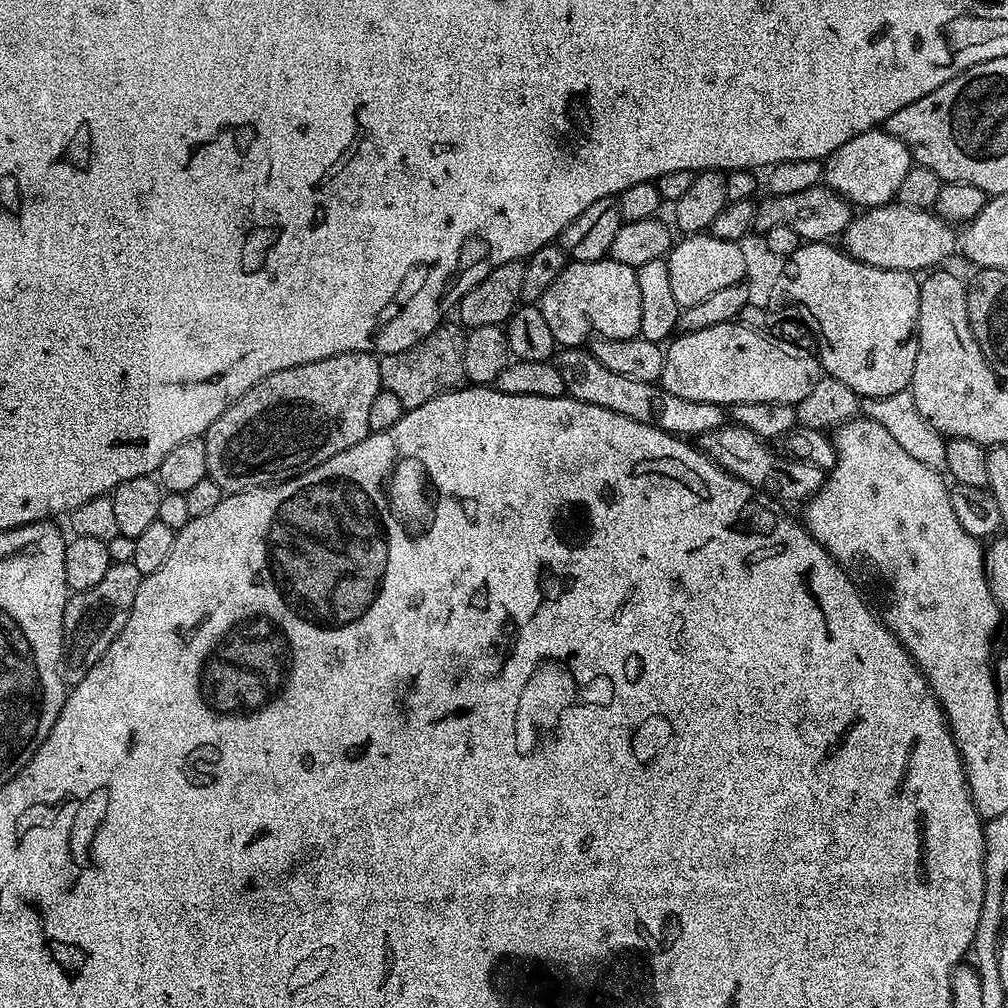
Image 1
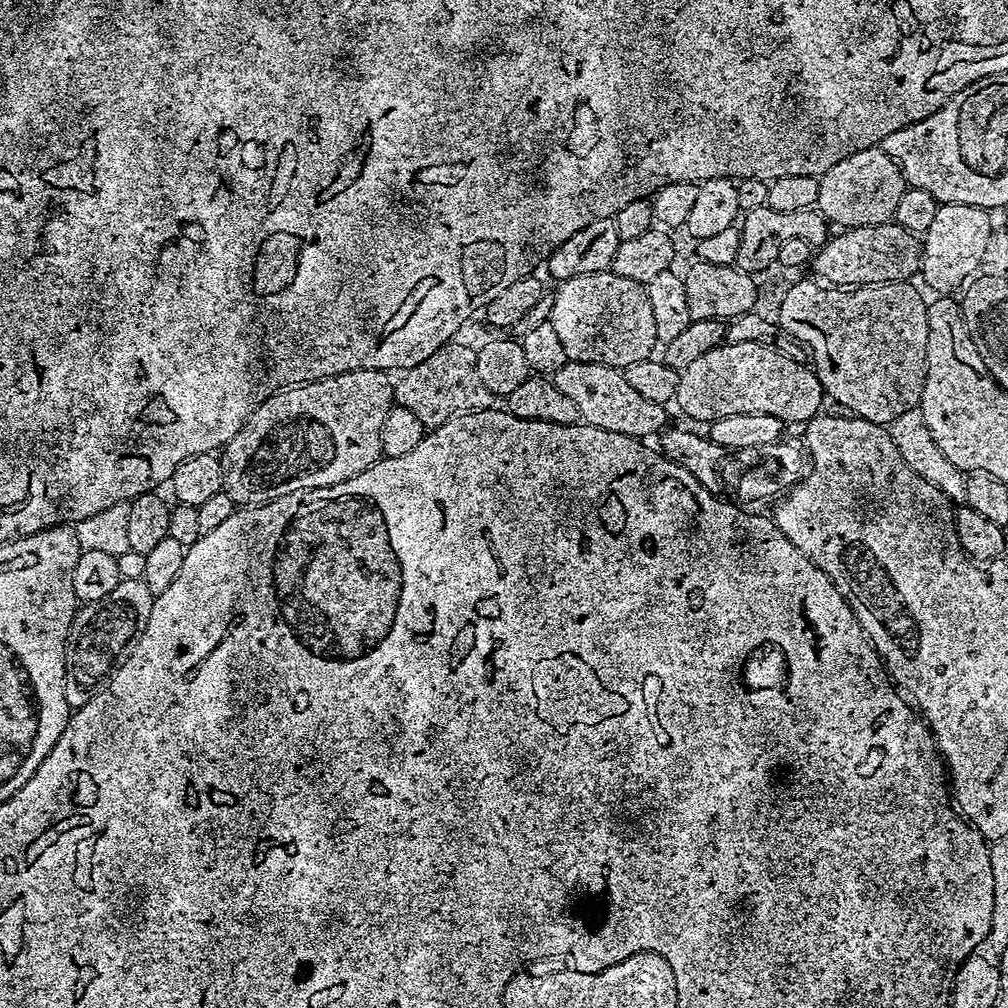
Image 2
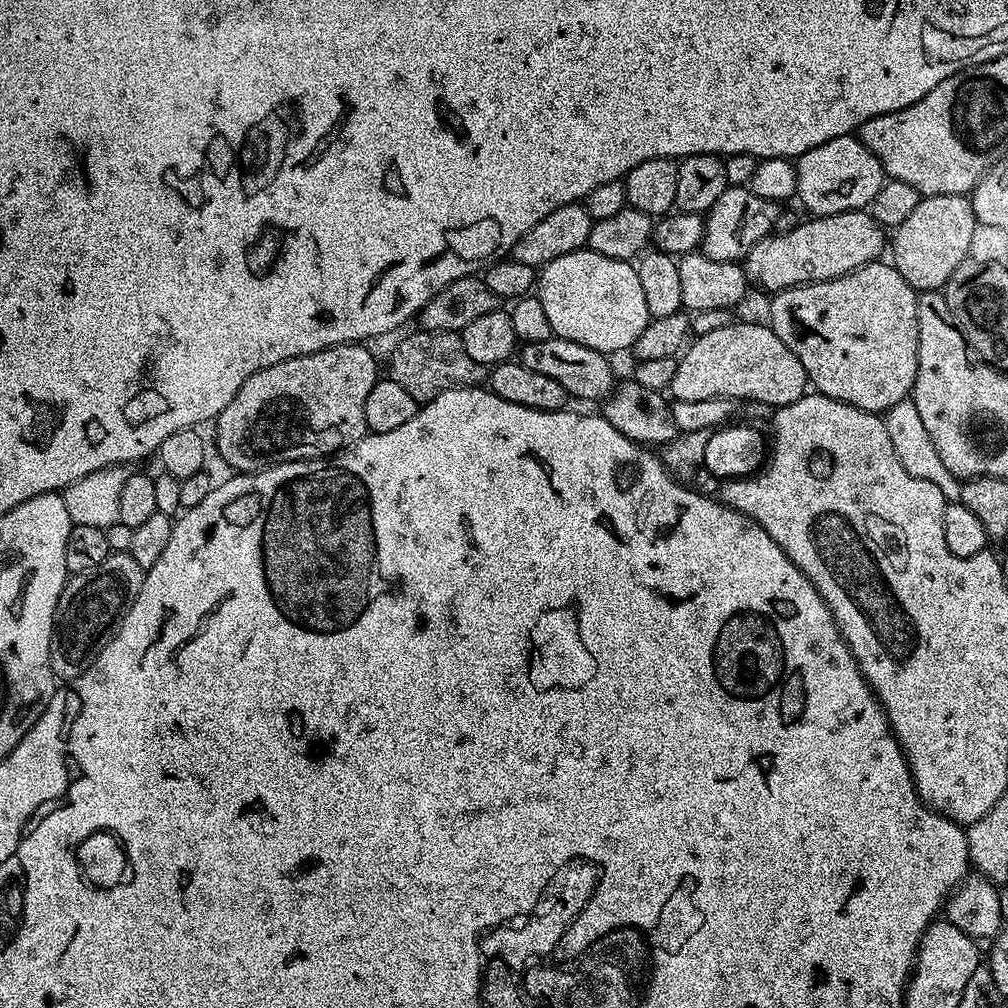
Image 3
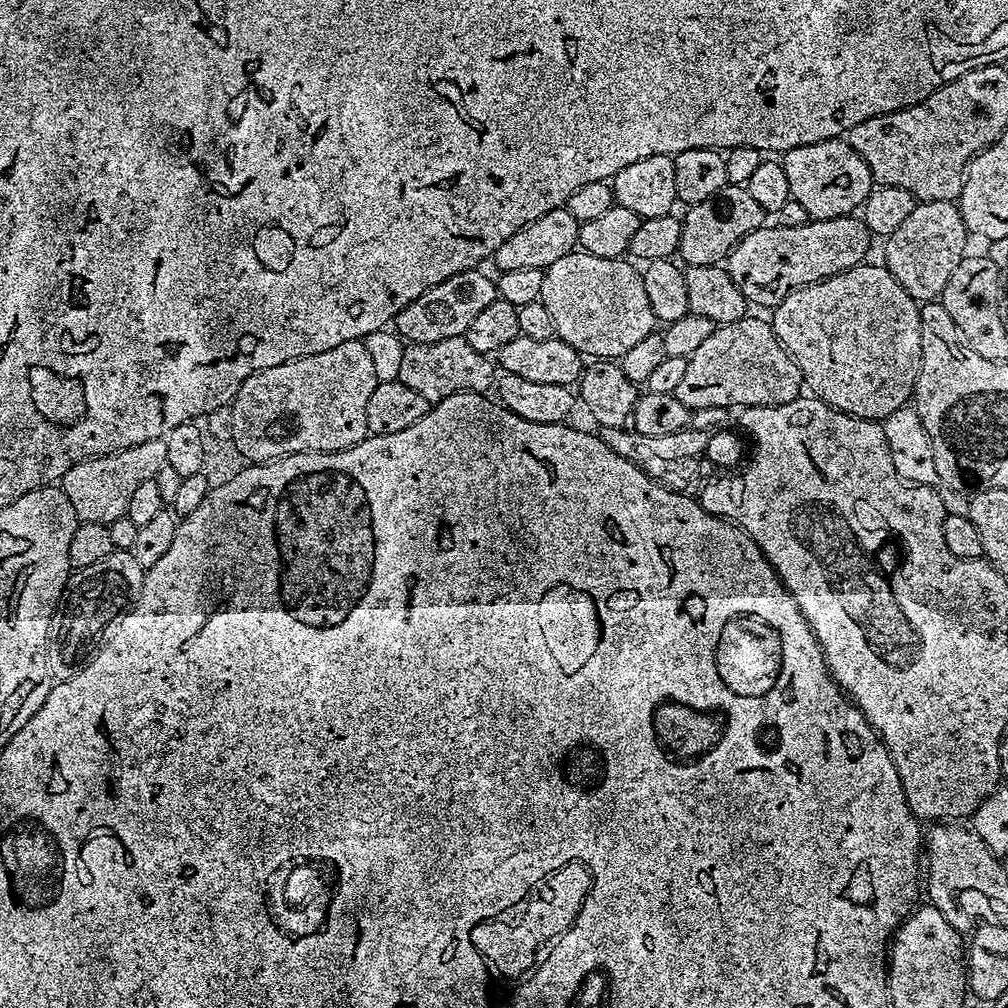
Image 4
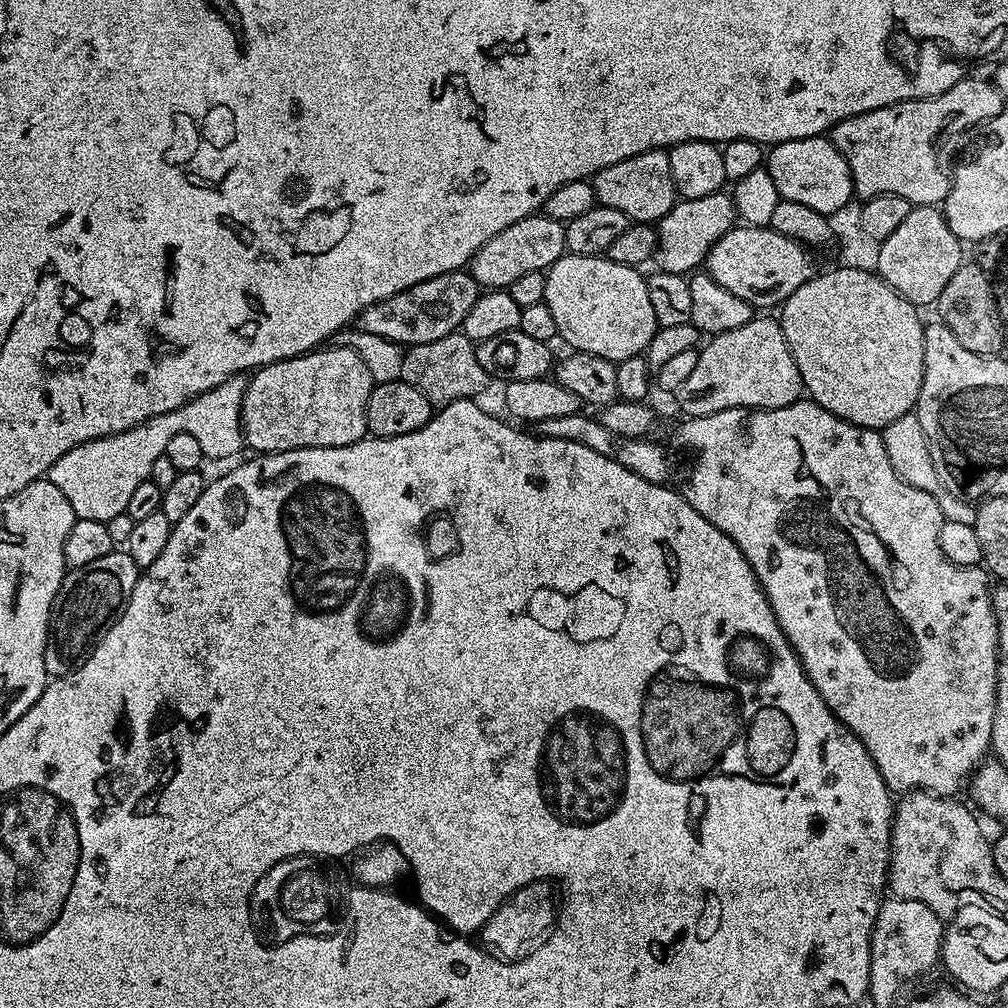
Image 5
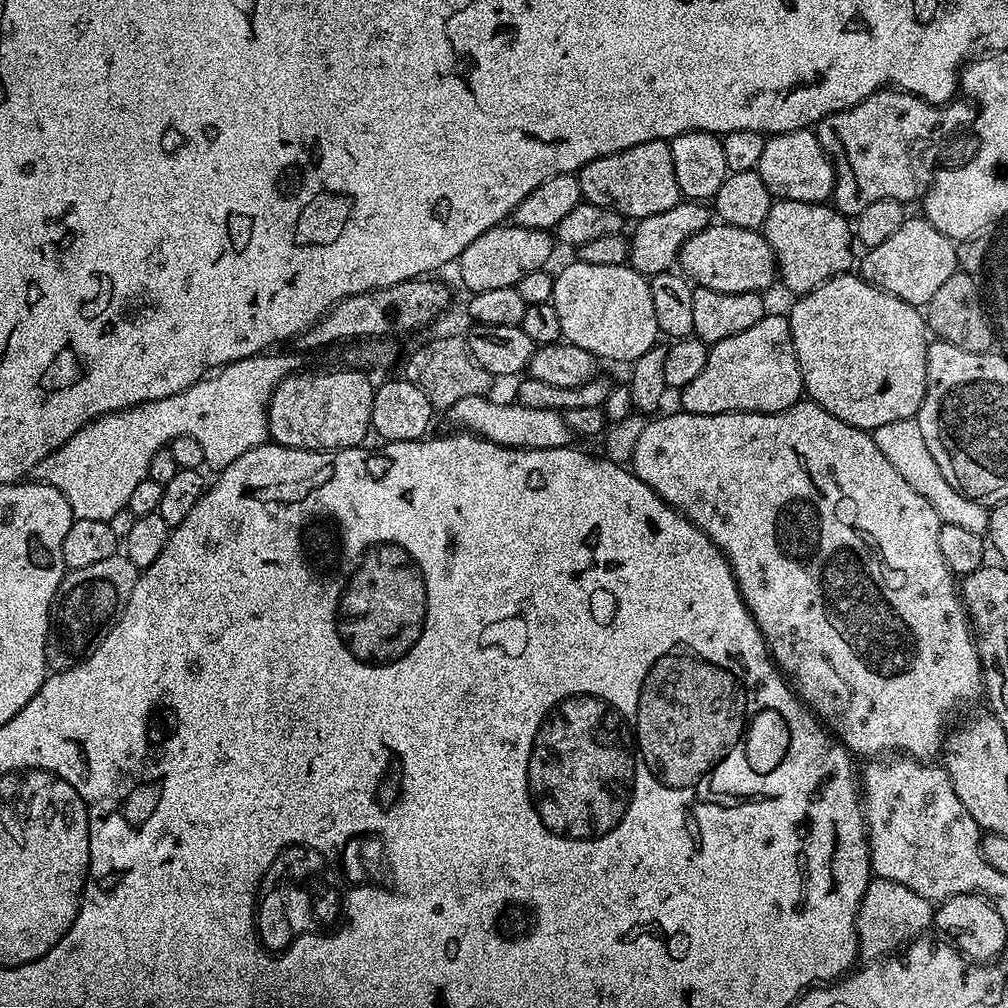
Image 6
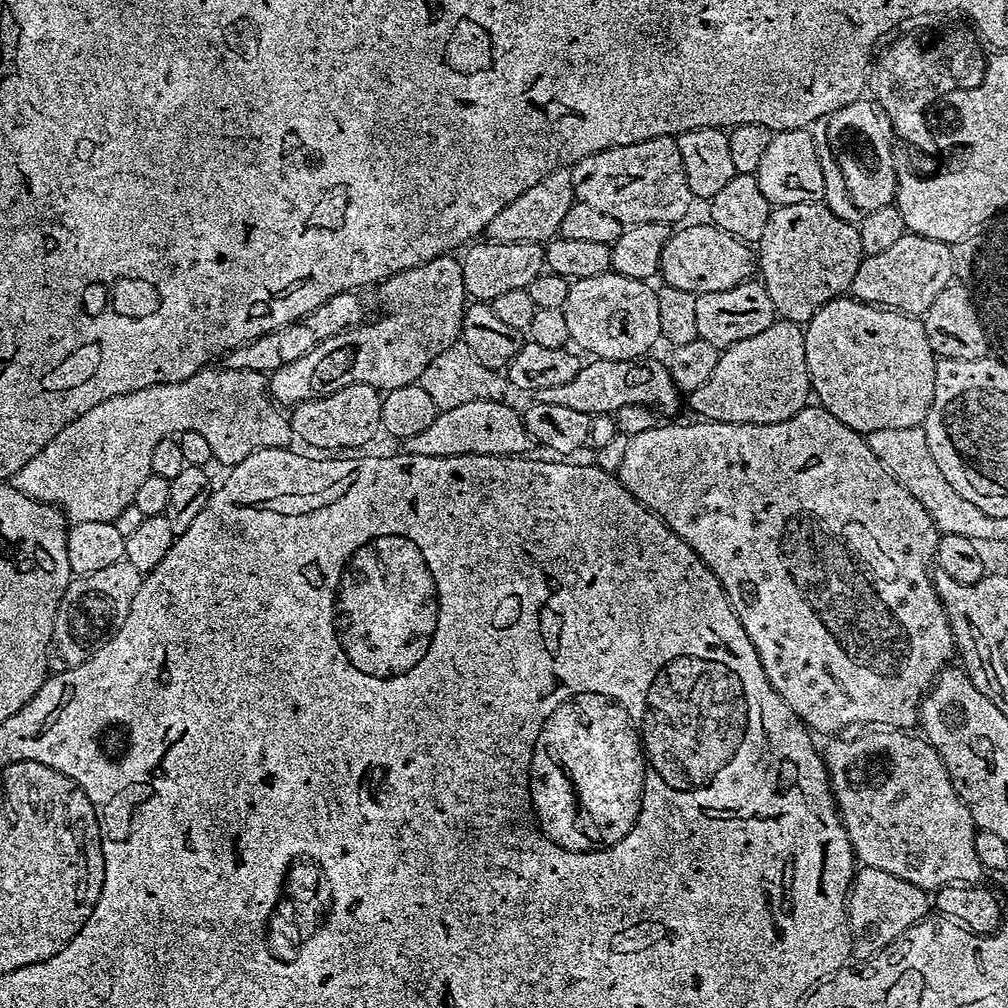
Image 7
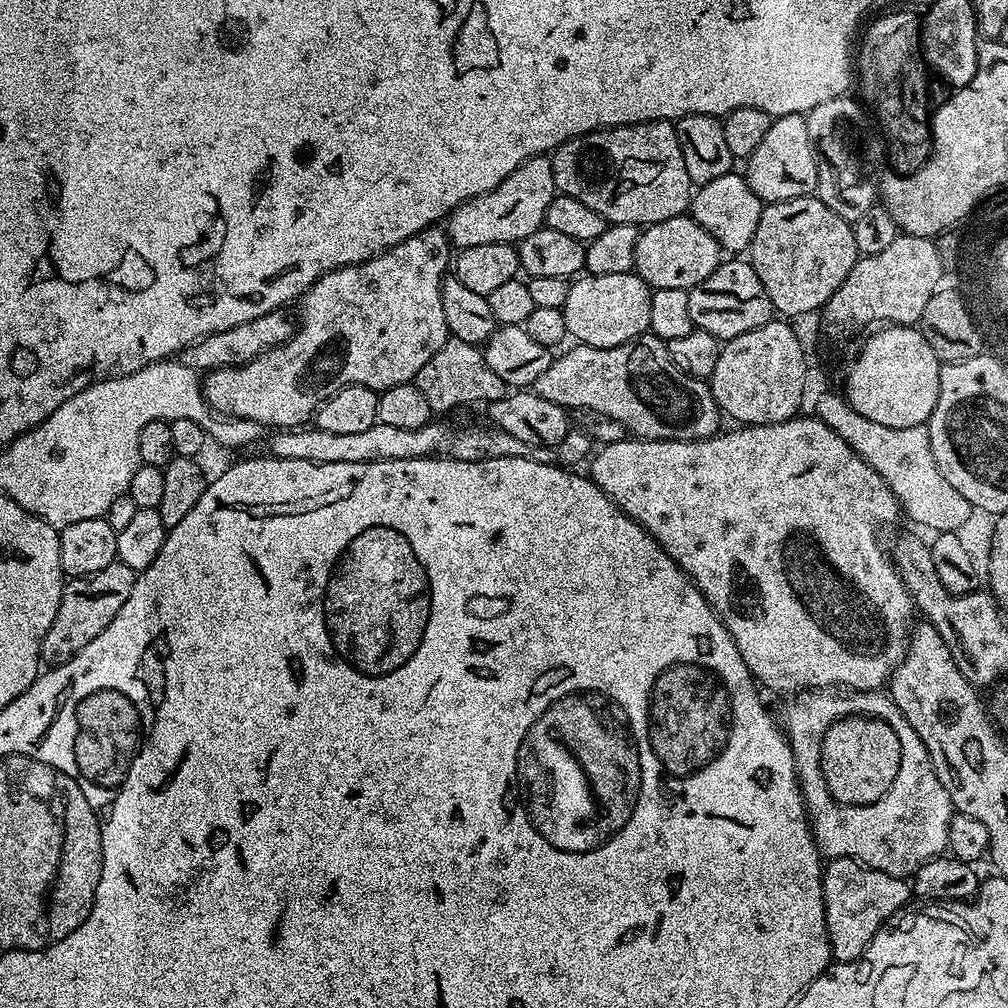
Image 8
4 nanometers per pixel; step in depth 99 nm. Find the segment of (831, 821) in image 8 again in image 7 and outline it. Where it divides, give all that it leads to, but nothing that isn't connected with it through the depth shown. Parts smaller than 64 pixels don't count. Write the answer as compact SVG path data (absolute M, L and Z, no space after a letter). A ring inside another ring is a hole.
M890 726L890 734L885 734L883 730L865 732L868 732L865 736L856 736L853 740L846 741L842 754L832 757L829 755L826 760L828 779L831 781L836 776L836 770L848 764L850 758L858 756L858 752L882 750L884 746L890 746L890 758L894 770L892 770L892 778L882 788L852 792L842 788L838 782L830 782L832 795L836 797L838 815L852 844L855 859L863 867L886 870L886 874L894 874L894 878L902 878L925 890L943 888L945 884L979 885L983 881L980 879L986 876L986 870L980 865L976 853L978 829L972 820L970 810L964 805L962 798L958 798L940 755L928 745L927 740L919 735L911 736L913 733L908 730Z

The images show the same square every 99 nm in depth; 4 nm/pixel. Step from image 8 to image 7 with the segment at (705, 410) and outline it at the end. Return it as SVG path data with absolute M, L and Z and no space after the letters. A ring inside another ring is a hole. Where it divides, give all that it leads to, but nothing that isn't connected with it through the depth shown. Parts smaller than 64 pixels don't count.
M589 359L587 362L581 363L580 368L566 382L561 385L548 384L541 387L538 392L539 399L546 402L558 402L558 406L571 406L573 410L582 410L589 414L614 414L622 406L630 406L637 404L643 408L649 409L657 414L663 414L665 417L672 418L676 411L679 410L680 404L682 408L682 393L677 388L676 383L670 378L667 368L663 363L656 364L640 364L639 359L635 360L597 360Z

